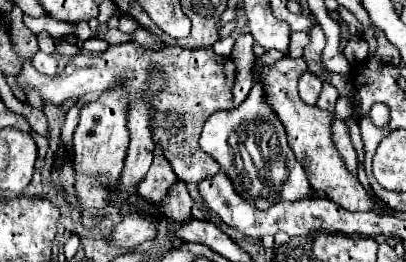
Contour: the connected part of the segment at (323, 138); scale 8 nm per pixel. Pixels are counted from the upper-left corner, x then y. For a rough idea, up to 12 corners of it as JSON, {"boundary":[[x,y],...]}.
{"boundary":[[303,58],[263,66],[265,104],[285,126],[311,186],[349,212],[383,214],[349,172],[331,124],[351,116],[307,106],[297,92]]}

